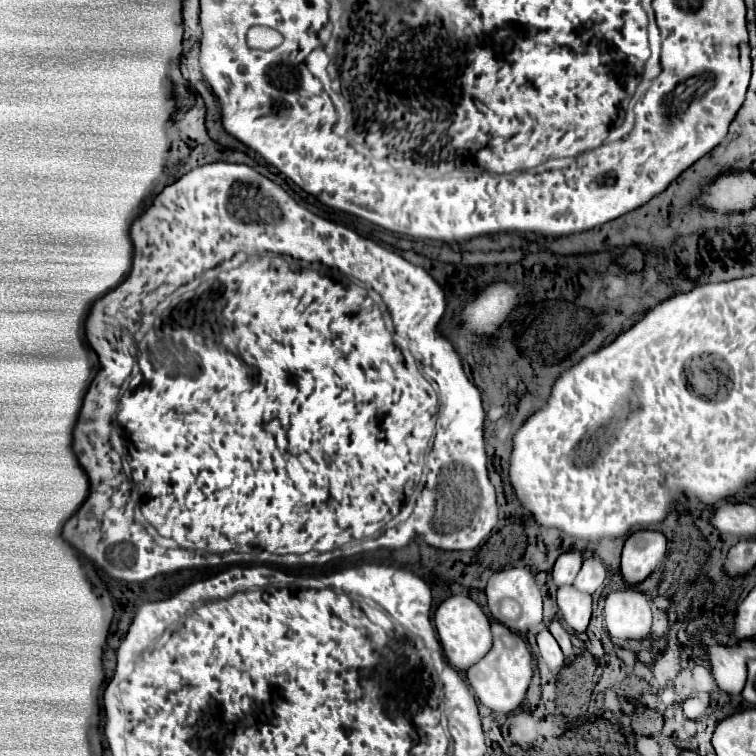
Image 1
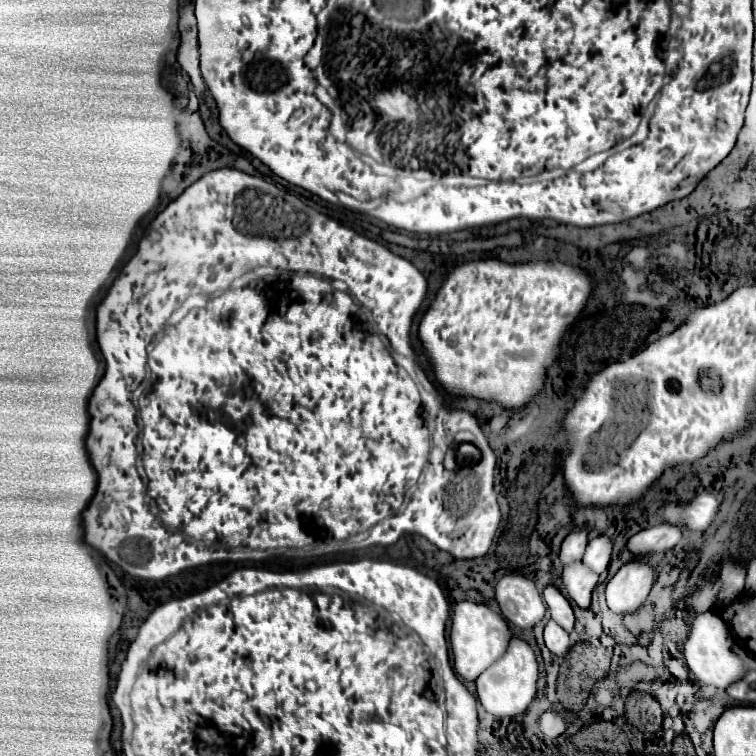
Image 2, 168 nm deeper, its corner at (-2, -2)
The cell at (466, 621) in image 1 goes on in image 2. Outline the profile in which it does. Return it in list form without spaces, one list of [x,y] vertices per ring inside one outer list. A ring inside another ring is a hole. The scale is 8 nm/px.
[[[470,600],[454,604],[450,646],[454,654],[454,668],[464,680],[474,682],[488,666],[492,666],[492,662],[496,662],[508,648],[508,638],[512,638],[508,622],[500,614],[492,612],[488,606]]]

